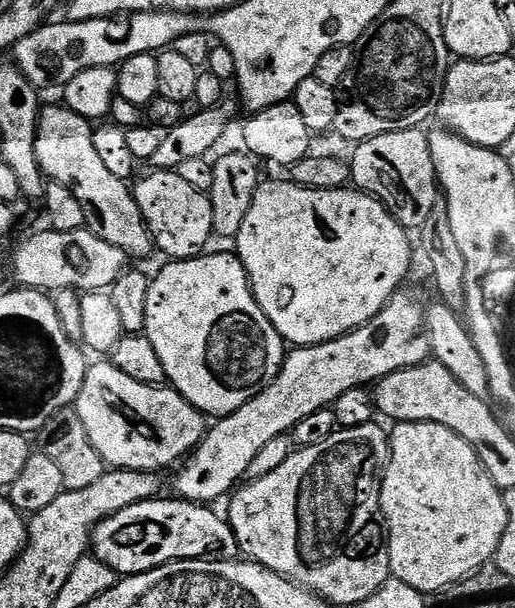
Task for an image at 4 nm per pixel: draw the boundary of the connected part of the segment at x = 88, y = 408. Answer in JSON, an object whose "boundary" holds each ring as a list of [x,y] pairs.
{"boundary":[[[99,360],[96,366],[95,363],[88,365],[85,384],[81,384],[79,399],[73,409],[81,416],[81,424],[85,424],[85,432],[89,432],[93,448],[97,448],[108,467],[116,470],[163,472],[166,466],[174,467],[180,460],[186,459],[205,433],[205,415],[184,400],[174,388],[140,384],[130,376],[125,376],[125,372],[121,372],[121,368],[117,368],[110,360]]]}

